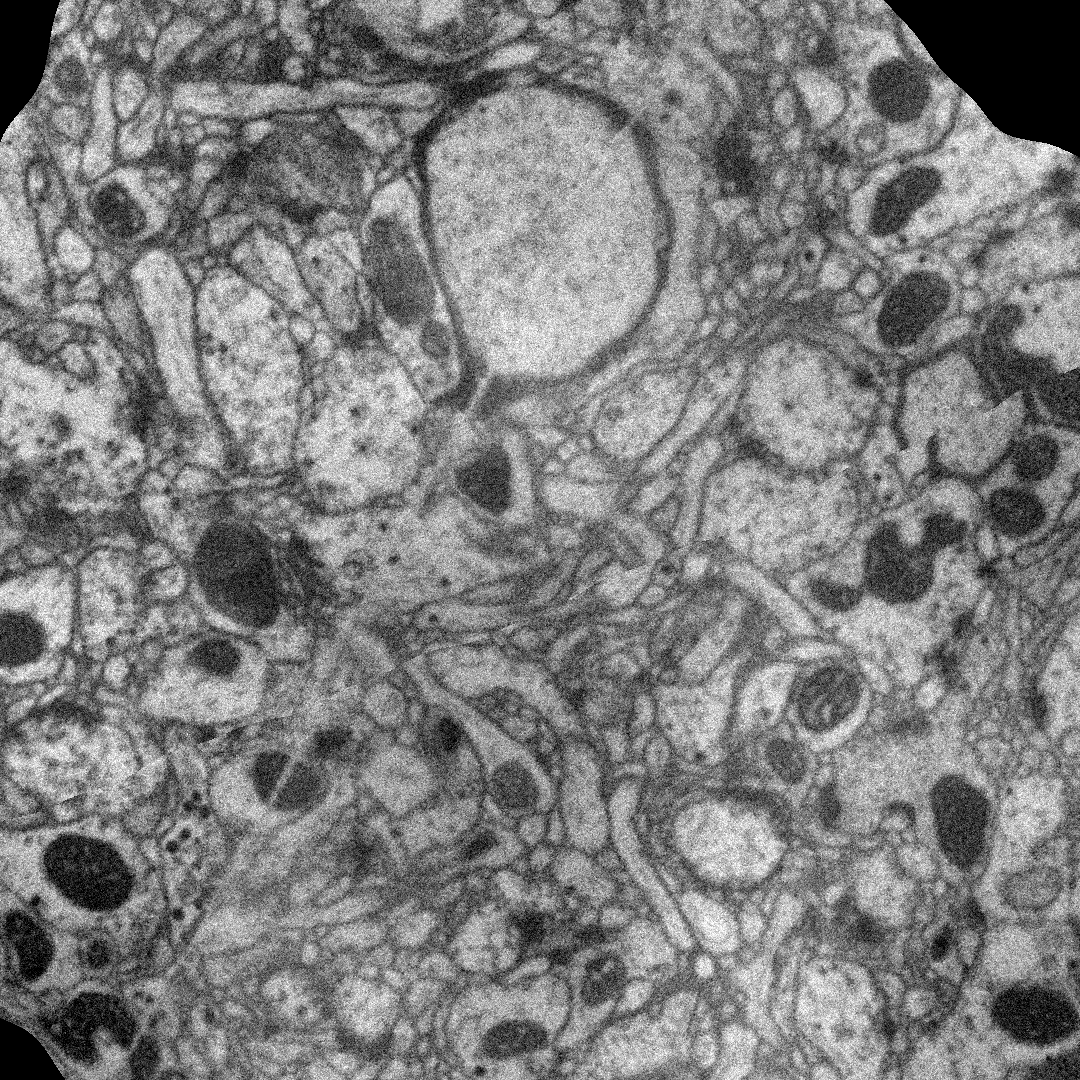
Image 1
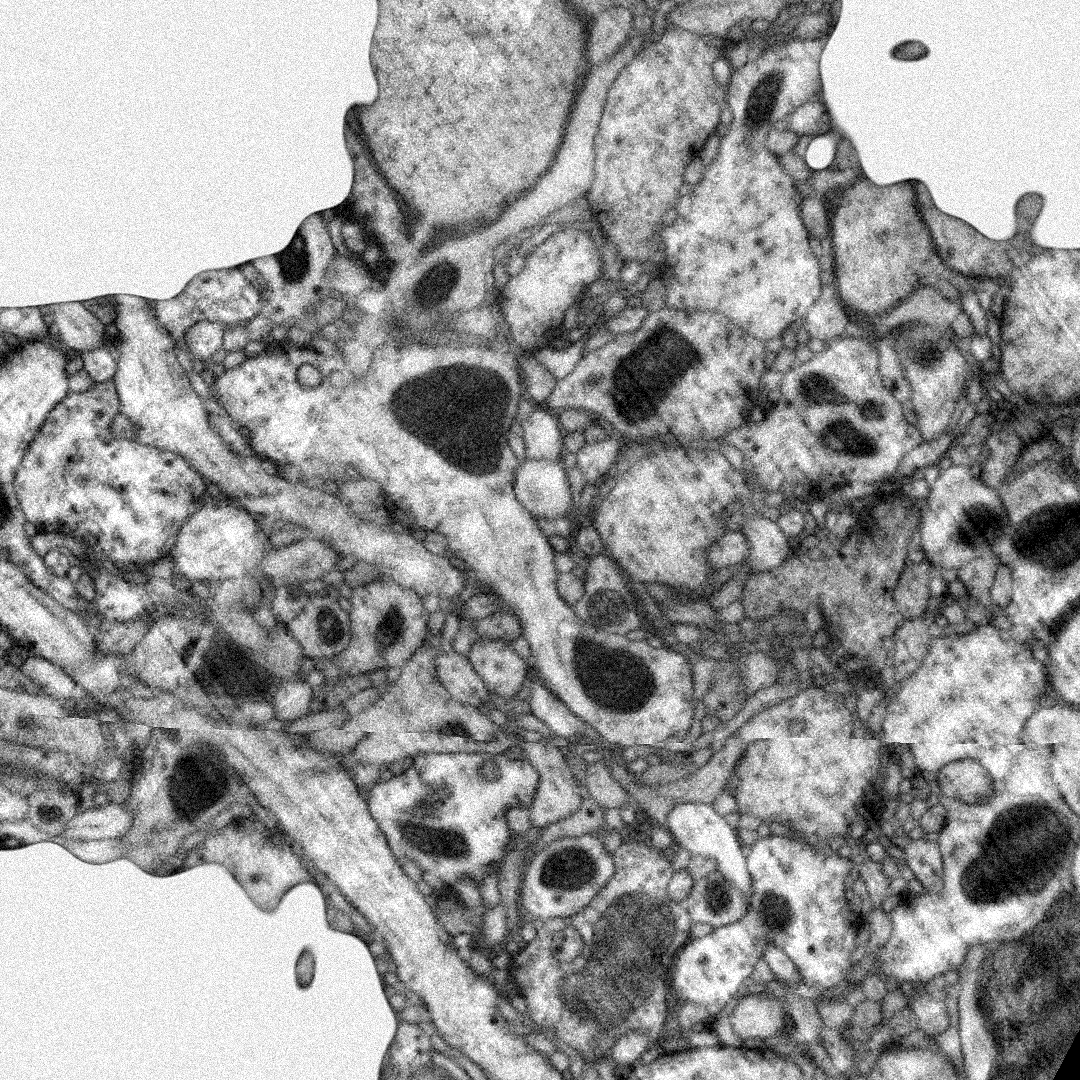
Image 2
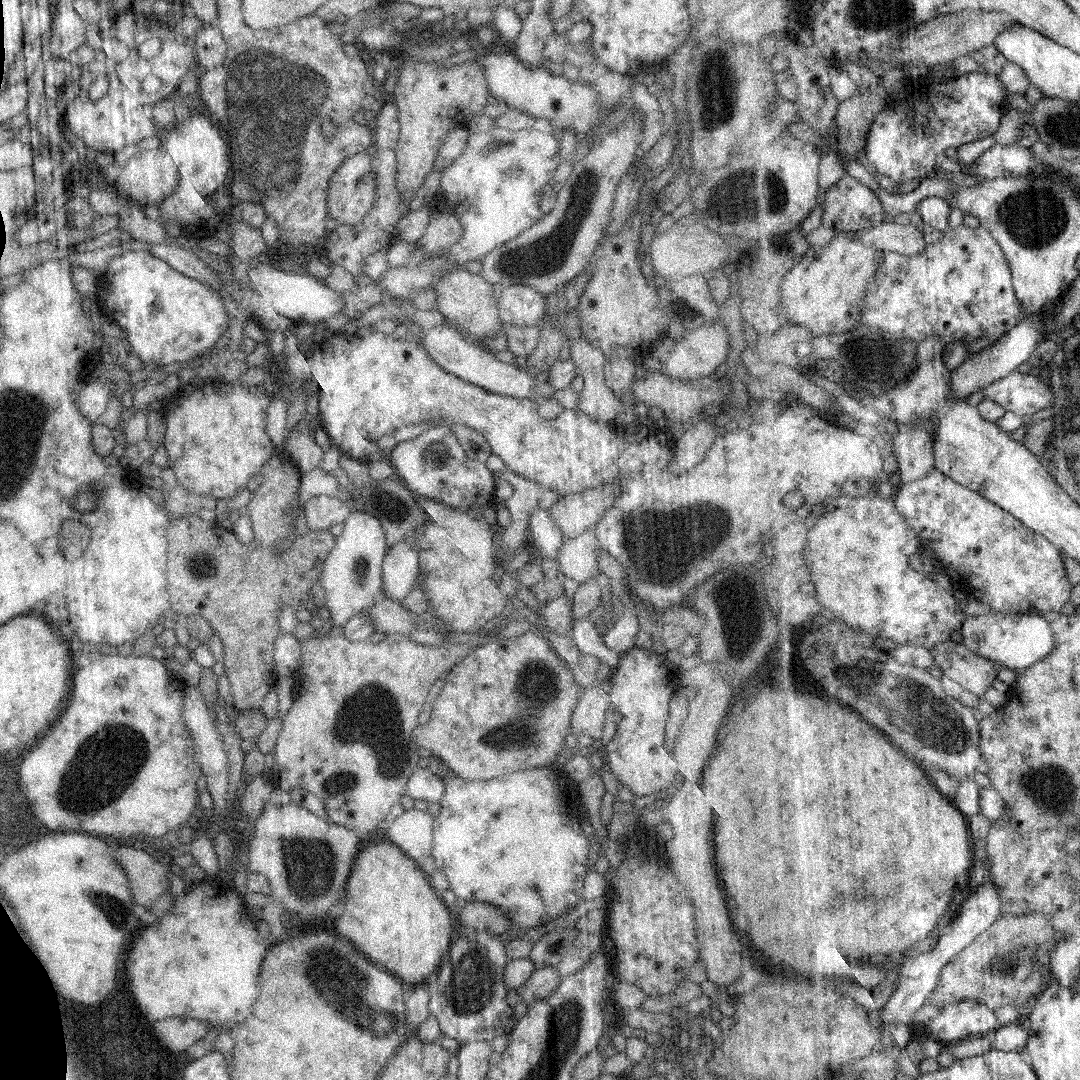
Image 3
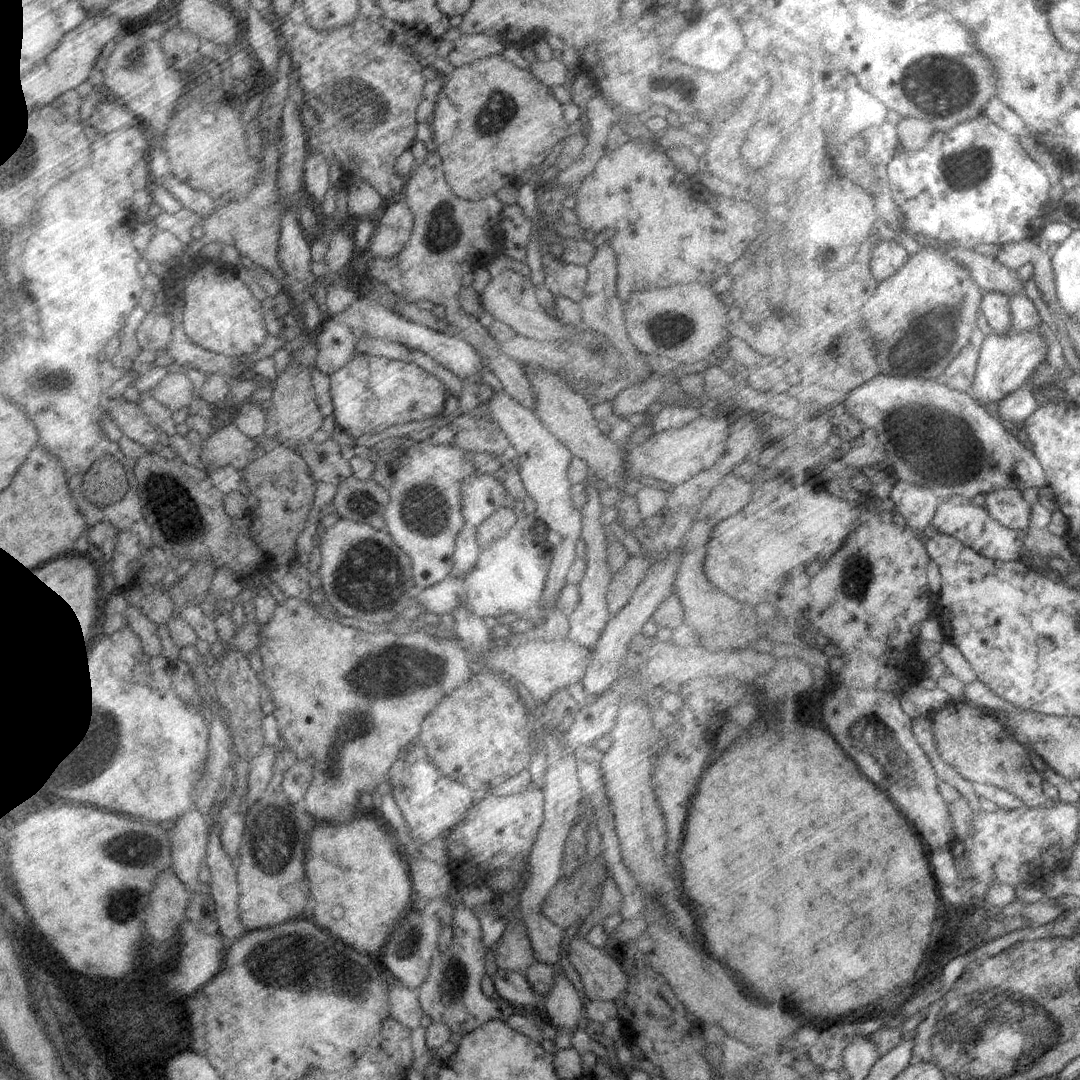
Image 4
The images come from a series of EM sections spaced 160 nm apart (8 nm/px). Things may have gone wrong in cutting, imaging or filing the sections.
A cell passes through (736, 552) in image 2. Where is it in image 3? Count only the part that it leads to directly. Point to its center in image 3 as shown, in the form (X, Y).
(400, 568)

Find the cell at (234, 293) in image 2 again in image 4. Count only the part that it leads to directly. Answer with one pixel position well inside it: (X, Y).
(1038, 644)

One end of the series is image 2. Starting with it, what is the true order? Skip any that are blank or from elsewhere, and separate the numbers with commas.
2, 3, 1, 4

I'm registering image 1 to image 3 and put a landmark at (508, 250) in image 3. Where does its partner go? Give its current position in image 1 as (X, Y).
(527, 867)

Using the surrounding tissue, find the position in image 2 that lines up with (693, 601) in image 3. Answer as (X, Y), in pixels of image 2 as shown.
(460, 347)

